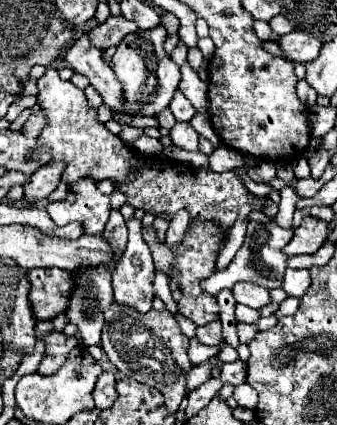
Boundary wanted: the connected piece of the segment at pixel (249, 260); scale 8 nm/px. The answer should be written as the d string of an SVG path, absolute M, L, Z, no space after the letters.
M249 221L245 243L237 251L231 265L225 271L215 271L209 279L201 281L201 287L211 295L217 295L221 289L233 289L233 285L239 281L253 281L265 289L281 289L283 275L287 269L287 259L289 259L283 253L283 247L291 241L291 237L293 237L293 229L283 229L275 221L269 223Z

